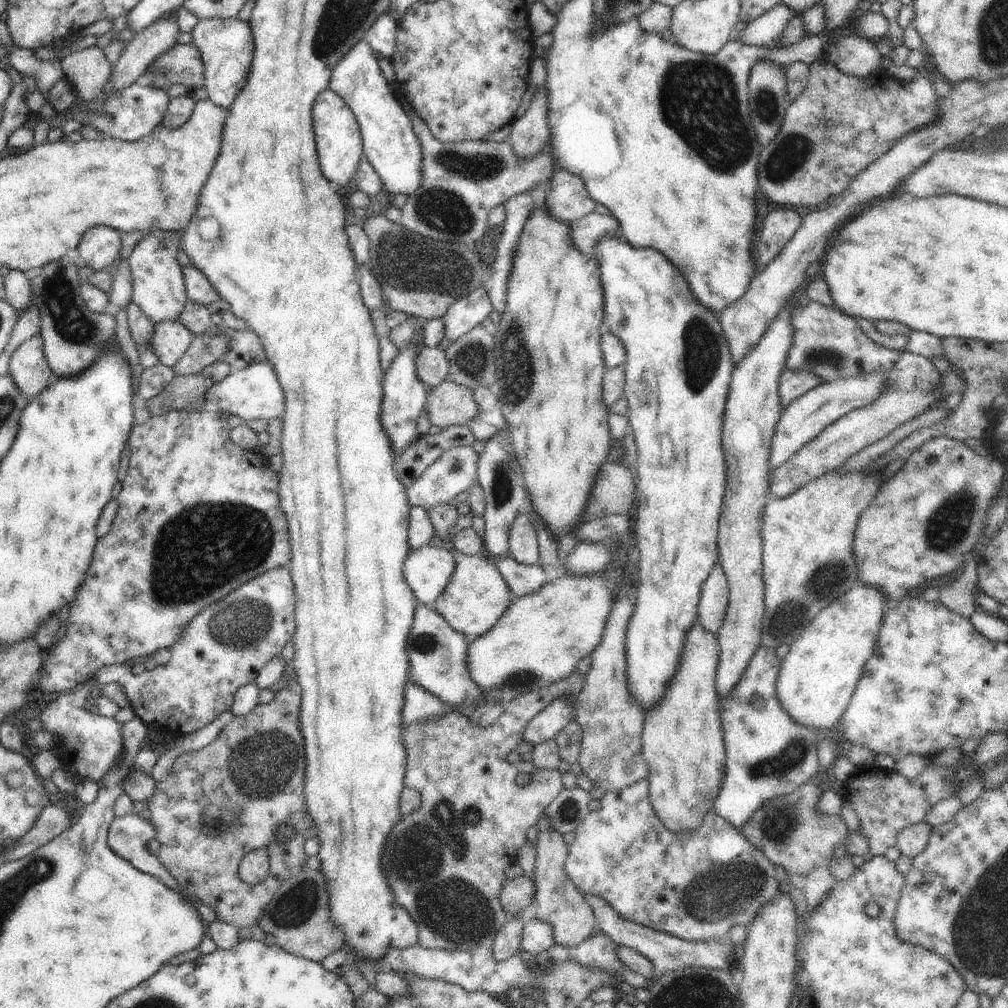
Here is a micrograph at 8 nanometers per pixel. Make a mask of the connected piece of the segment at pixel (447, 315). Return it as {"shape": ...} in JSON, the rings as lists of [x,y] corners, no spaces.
{"shape":[[[482,286],[451,304],[441,317],[444,323],[444,336],[440,339],[439,349],[447,349],[455,340],[470,332],[492,312],[488,292]]]}

